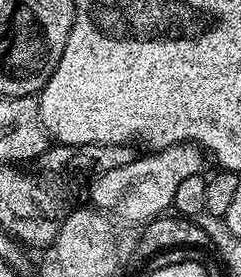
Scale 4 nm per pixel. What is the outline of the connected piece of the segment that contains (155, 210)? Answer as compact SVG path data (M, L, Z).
M190 143L170 145L146 155L136 156L135 160L125 163L125 167L105 171L105 175L91 182L90 204L107 215L114 215L120 222L146 223L166 214L172 208L173 194L177 192L181 179L189 179L189 175L204 172L203 157L205 158L204 150Z

